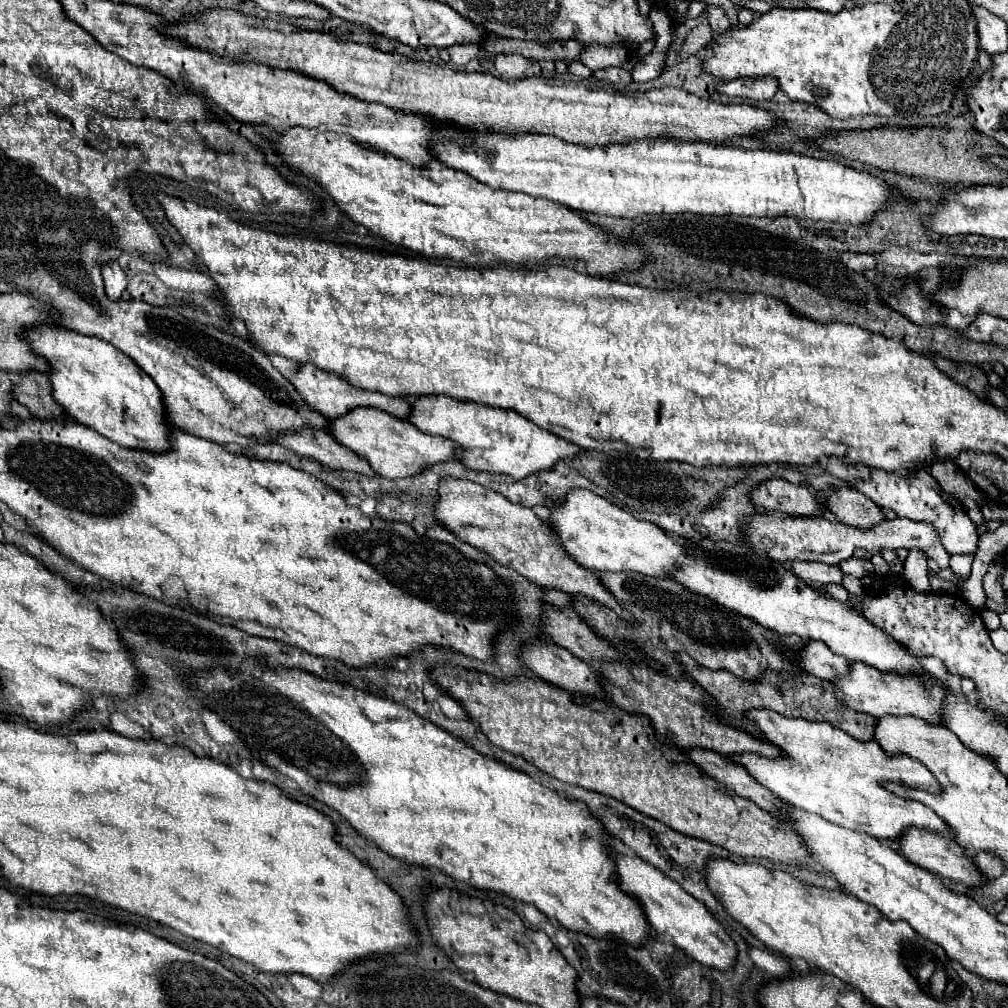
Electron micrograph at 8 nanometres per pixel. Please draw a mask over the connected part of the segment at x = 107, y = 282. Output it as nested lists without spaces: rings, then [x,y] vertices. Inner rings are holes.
[[[106,262],[102,266],[102,278],[104,278],[104,288],[106,288],[106,296],[110,300],[120,300],[120,294],[126,288],[126,274],[124,270],[118,266],[118,262]]]

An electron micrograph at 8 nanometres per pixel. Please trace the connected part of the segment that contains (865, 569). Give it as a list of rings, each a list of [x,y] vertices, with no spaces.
[[[850,558],[844,560],[844,562],[840,562],[838,566],[840,566],[840,570],[842,570],[844,574],[852,574],[860,579],[874,572],[873,564],[866,559]]]

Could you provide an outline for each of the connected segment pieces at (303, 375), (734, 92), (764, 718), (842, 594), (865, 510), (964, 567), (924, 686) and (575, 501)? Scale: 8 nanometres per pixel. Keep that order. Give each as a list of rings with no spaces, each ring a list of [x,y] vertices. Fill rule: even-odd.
[[[304,364],[300,368],[296,368],[296,372],[292,376],[288,376],[290,384],[294,384],[294,388],[302,394],[302,398],[306,400],[306,404],[310,408],[314,408],[314,412],[322,412],[322,416],[326,418],[336,418],[352,408],[358,408],[358,406],[372,406],[372,408],[380,408],[388,414],[394,414],[398,418],[406,418],[408,412],[410,412],[410,406],[404,398],[392,398],[392,396],[386,396],[386,394],[380,394],[380,392],[366,392],[362,388],[354,388],[350,386],[348,382],[340,380],[338,376],[334,374],[326,374],[310,364]]]
[[[738,78],[732,82],[724,82],[718,88],[720,94],[732,98],[748,98],[748,100],[772,100],[778,92],[778,84],[774,78]]]
[[[754,710],[746,718],[760,730],[760,736],[778,746],[782,756],[764,758],[758,754],[726,756],[732,764],[742,766],[758,784],[766,786],[780,800],[818,814],[824,820],[858,832],[868,832],[880,840],[896,840],[908,826],[926,828],[942,836],[950,836],[946,824],[920,802],[904,800],[882,788],[882,780],[896,780],[910,788],[938,792],[930,770],[908,756],[886,756],[882,748],[870,740],[860,742],[846,732],[826,724],[808,722],[804,718],[786,718],[772,710]]]
[[[826,584],[826,586],[824,586],[824,592],[826,592],[828,596],[832,596],[832,598],[844,600],[844,602],[848,604],[848,592],[846,592],[846,588],[844,588],[842,584]]]
[[[850,486],[830,488],[828,496],[822,498],[822,504],[826,504],[826,510],[834,514],[838,522],[854,528],[872,528],[884,520],[882,510]]]
[[[964,554],[964,556],[952,556],[950,558],[950,568],[960,574],[960,576],[968,576],[970,574],[970,566],[972,566],[974,554]]]
[[[852,662],[850,672],[840,676],[838,680],[830,680],[834,686],[834,696],[842,704],[848,704],[850,710],[858,710],[870,714],[874,718],[882,718],[886,714],[892,716],[918,716],[932,724],[940,724],[940,708],[944,690],[936,682],[922,682],[916,676],[896,676],[884,674],[864,662]]]
[[[590,490],[570,492],[558,508],[550,510],[550,528],[560,546],[584,568],[596,572],[640,572],[664,578],[666,572],[684,558],[684,548],[652,522],[636,520],[626,510],[610,504]]]

